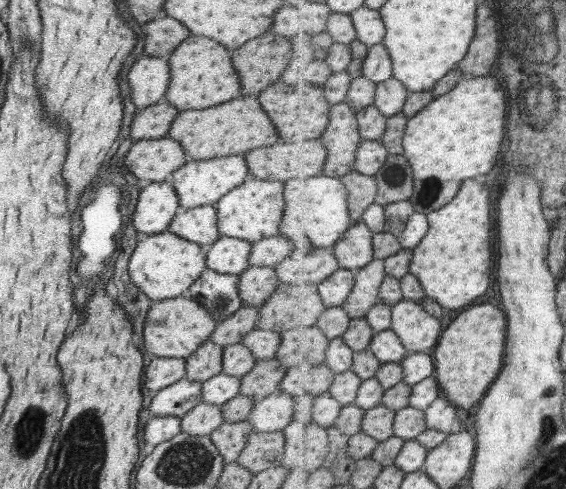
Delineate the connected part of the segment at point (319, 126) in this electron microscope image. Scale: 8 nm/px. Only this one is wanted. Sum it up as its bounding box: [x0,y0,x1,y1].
[260,81,334,144]

